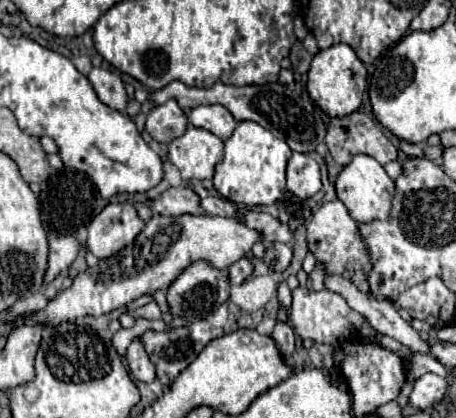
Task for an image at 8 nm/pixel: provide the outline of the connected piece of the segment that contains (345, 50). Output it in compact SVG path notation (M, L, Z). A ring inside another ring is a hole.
M332 45L330 49L320 51L308 71L308 83L306 83L308 95L312 101L330 117L346 117L354 113L364 97L366 89L366 67L358 59L358 55L348 45Z

